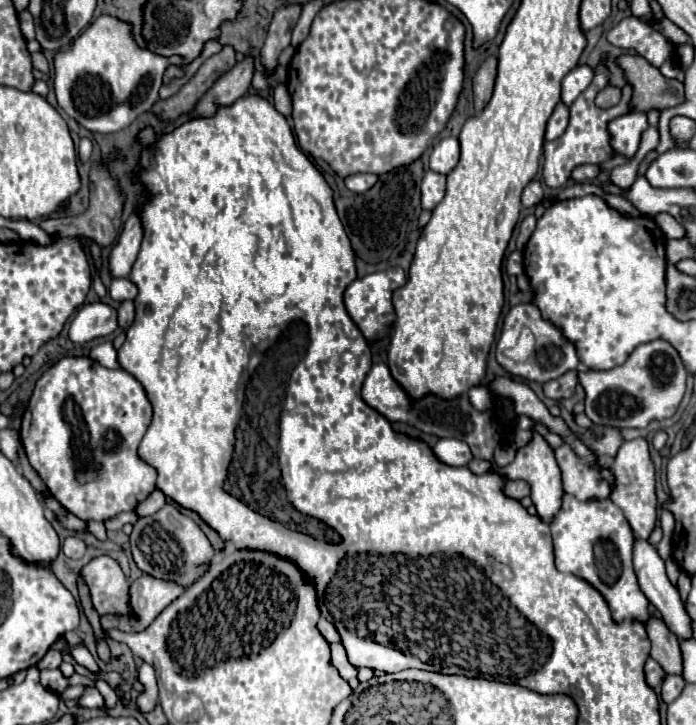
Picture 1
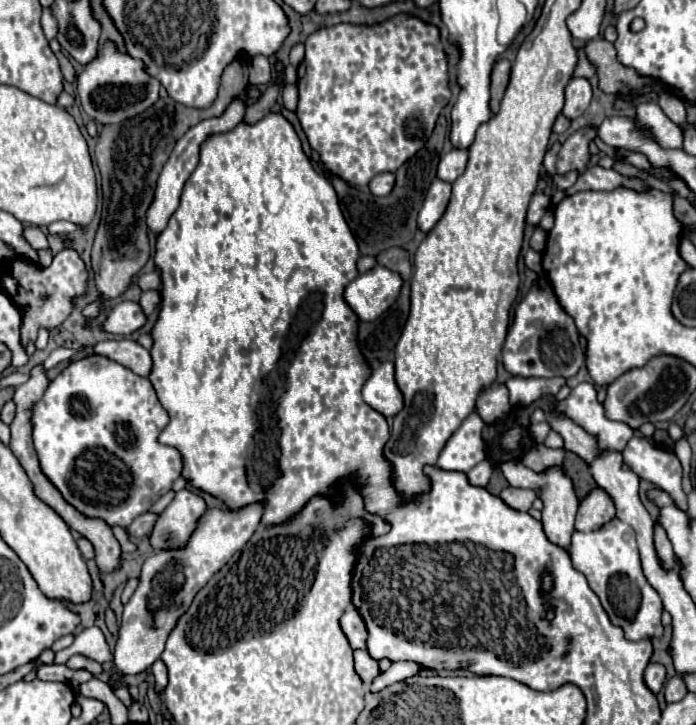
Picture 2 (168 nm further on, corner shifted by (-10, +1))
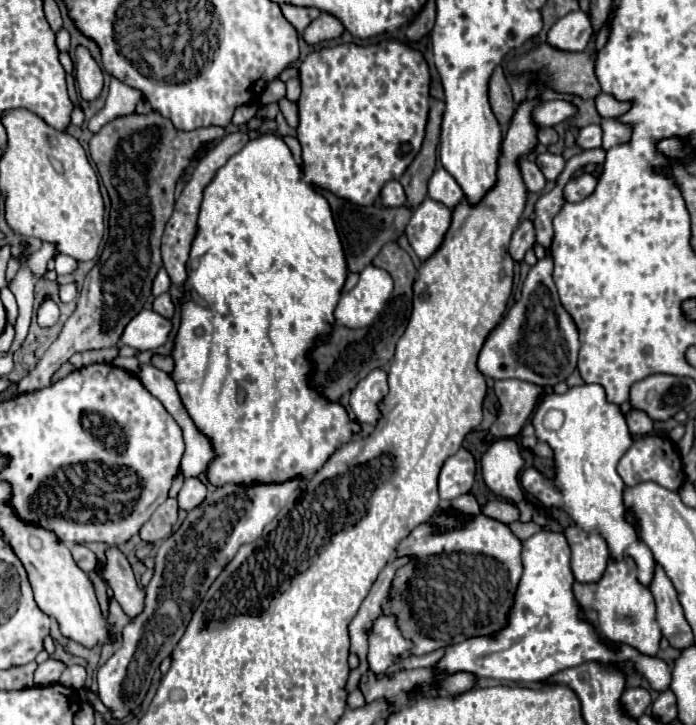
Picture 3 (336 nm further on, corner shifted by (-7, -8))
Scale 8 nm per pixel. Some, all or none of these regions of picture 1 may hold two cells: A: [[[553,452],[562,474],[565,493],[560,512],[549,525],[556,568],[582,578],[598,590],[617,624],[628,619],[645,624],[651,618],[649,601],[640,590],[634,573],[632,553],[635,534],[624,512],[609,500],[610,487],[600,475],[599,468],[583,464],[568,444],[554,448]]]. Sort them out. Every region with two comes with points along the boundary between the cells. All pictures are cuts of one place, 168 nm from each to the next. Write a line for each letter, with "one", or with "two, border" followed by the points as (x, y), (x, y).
A: two, border (565, 494), (569, 493), (582, 501), (592, 498), (608, 499)

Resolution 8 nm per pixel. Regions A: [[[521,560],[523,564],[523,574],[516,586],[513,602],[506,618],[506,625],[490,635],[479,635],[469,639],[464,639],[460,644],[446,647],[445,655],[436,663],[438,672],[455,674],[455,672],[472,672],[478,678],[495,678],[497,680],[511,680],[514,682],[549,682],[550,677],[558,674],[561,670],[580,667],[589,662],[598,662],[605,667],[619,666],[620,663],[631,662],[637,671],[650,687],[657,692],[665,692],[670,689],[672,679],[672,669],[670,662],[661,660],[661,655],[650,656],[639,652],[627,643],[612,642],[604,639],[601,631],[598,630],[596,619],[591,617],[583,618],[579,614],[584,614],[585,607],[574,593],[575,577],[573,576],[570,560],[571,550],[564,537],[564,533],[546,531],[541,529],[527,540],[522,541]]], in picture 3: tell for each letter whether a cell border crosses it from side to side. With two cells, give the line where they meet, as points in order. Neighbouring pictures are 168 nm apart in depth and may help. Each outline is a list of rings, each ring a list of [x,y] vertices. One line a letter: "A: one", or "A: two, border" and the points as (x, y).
A: one

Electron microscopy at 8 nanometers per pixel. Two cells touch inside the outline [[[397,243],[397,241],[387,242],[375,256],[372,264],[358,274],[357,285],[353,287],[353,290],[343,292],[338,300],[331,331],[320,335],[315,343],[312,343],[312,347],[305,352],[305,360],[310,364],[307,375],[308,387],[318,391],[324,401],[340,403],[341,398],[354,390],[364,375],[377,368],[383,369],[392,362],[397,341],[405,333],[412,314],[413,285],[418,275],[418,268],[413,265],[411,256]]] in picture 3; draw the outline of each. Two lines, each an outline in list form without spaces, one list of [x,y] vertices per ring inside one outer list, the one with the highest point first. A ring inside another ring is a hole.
[[[387,242],[372,261],[378,268],[387,270],[394,282],[391,297],[386,302],[384,310],[367,327],[347,329],[343,326],[333,326],[331,331],[320,335],[305,352],[305,360],[310,364],[307,375],[308,387],[318,391],[324,401],[340,403],[341,398],[354,390],[364,375],[377,368],[383,369],[392,362],[397,341],[405,333],[412,314],[413,285],[418,275],[418,268],[413,265],[411,256],[397,243]]]
[[[369,264],[359,274],[353,290],[340,296],[334,311],[334,326],[358,329],[370,326],[384,310],[394,288],[387,270]]]

